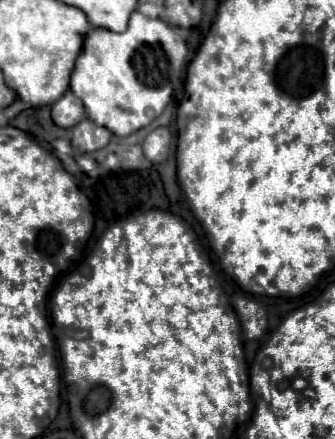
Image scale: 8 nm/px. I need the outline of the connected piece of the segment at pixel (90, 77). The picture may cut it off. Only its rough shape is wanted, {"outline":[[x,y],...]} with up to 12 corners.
{"outline":[[135,11],[87,33],[71,71],[93,123],[127,137],[163,113],[187,47]]}

